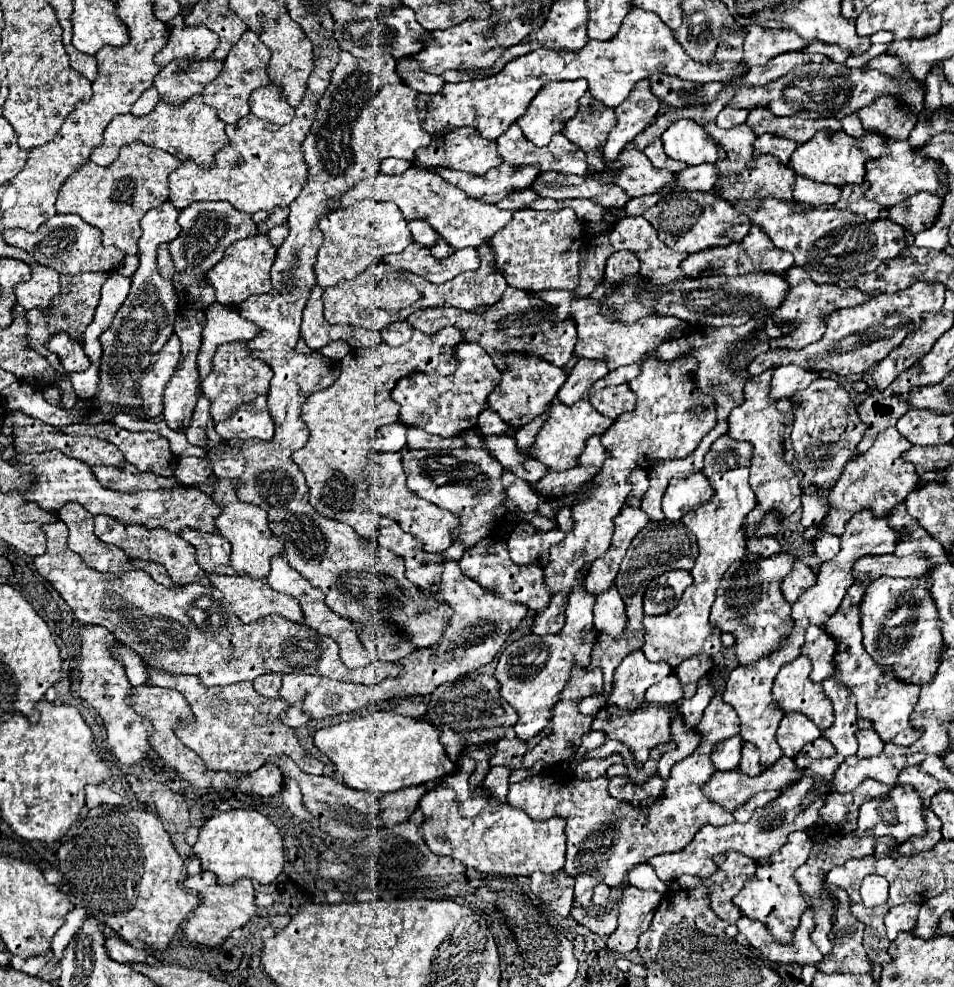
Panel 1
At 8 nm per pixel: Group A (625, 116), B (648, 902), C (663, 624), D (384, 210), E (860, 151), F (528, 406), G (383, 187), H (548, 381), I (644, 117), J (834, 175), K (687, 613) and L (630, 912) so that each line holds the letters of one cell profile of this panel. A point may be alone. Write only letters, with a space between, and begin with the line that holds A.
A I
B L
C K
D
E J
F H
G

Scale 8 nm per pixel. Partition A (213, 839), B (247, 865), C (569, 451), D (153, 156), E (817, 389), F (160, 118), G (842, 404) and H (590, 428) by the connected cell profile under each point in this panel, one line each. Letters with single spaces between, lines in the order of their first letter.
A B
C H
D
E G
F

